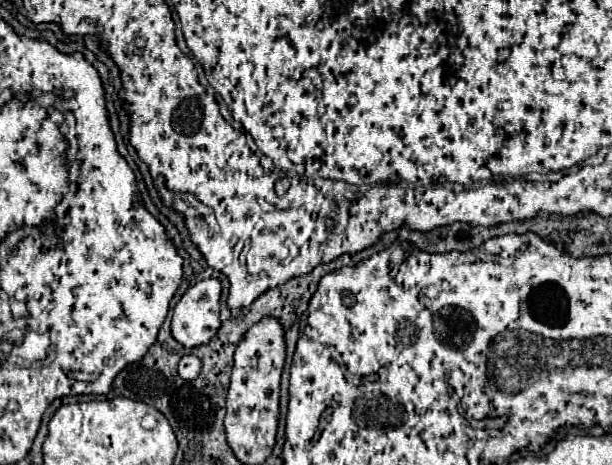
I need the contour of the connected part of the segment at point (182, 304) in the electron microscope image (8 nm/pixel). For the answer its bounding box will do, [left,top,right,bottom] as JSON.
[171,277,221,347]

